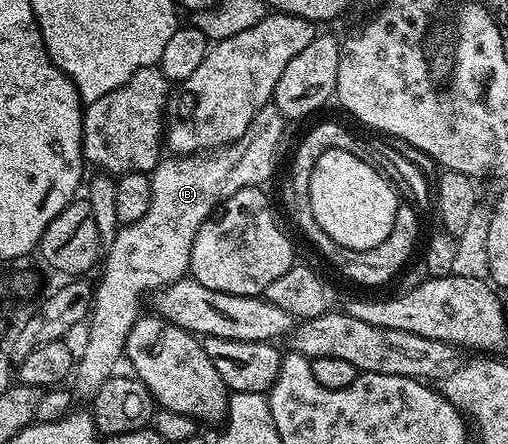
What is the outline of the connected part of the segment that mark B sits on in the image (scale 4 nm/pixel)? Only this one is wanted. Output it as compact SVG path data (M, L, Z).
M270 105L255 113L251 125L247 125L247 133L243 133L243 137L239 137L236 143L218 147L212 153L165 157L157 164L151 173L151 209L147 209L147 213L143 213L139 221L124 224L118 230L115 241L104 252L103 266L100 268L101 280L96 280L93 305L87 316L89 336L85 339L85 348L79 351L79 358L71 376L71 387L78 400L92 400L99 385L103 385L103 381L107 381L118 370L117 362L122 362L125 353L125 339L131 333L133 323L139 318L137 306L140 305L141 298L186 278L195 233L199 233L209 216L214 214L225 200L239 193L239 189L265 185L272 177L273 166L277 163L277 146L281 143L285 126L285 116L279 113L277 107Z

